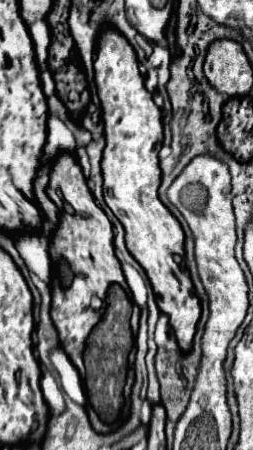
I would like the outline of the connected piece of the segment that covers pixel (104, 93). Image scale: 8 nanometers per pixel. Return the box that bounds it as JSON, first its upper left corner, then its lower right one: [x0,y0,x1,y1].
[94,31,200,351]

